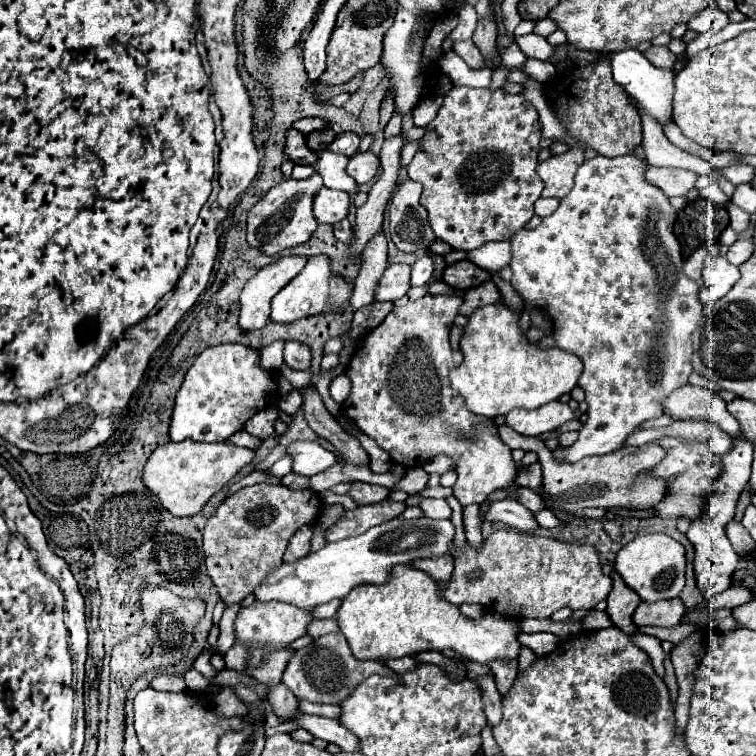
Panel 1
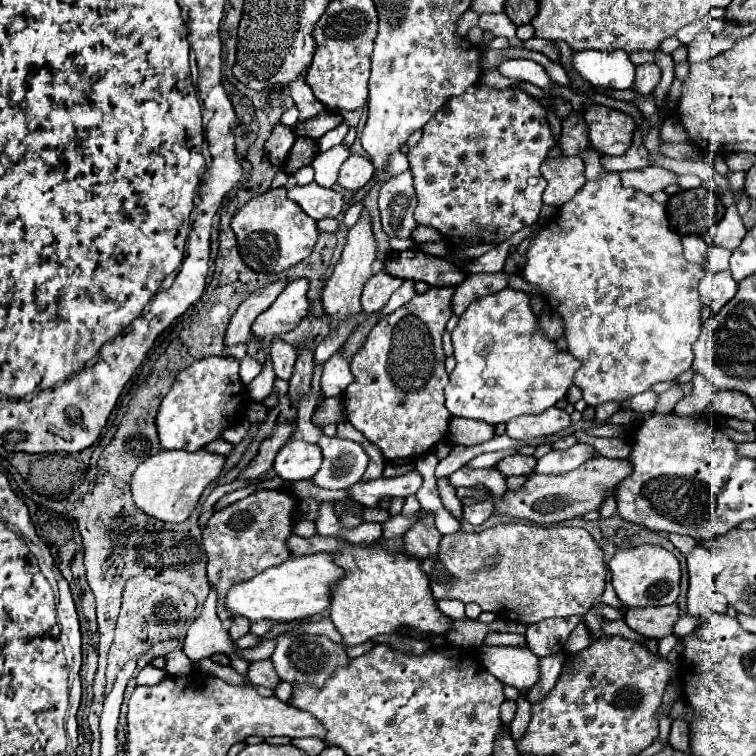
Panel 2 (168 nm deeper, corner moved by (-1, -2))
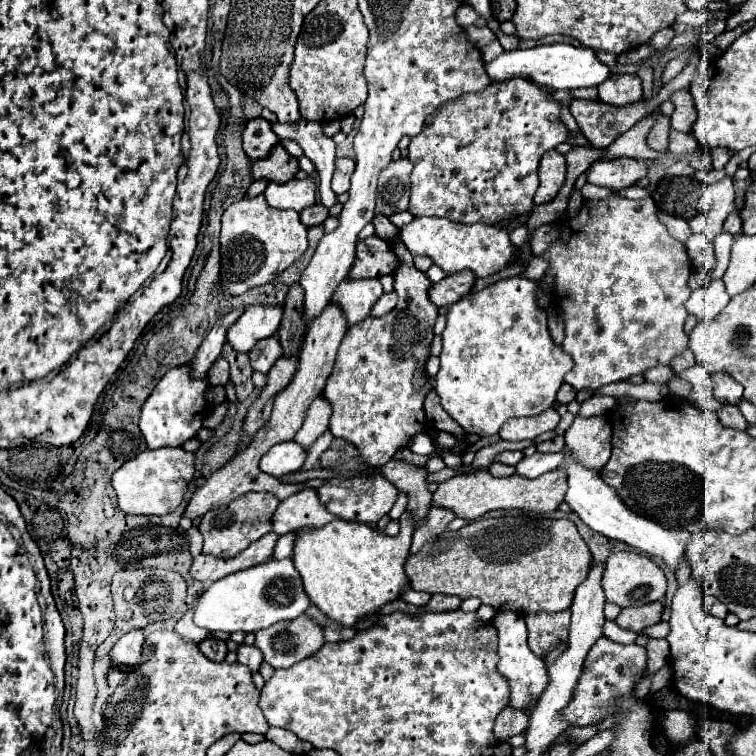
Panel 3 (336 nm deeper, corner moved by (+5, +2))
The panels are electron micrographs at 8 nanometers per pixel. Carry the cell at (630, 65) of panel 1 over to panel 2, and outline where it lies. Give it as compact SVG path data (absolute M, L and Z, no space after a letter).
M622 49L580 51L572 57L572 69L594 87L602 85L608 89L630 89L636 79L636 65Z

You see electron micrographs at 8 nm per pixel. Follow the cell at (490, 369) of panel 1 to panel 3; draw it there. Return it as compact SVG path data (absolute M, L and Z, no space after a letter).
M526 277L502 279L460 299L446 315L440 371L434 377L434 387L442 399L442 407L468 435L476 433L480 437L490 437L496 435L498 429L512 417L534 417L554 407L556 391L564 383L568 369L574 365L572 357L552 341L546 323L546 311L536 303L536 291L536 281Z

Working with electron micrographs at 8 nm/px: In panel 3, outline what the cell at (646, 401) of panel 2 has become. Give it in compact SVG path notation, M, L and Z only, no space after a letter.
M592 395L590 399L586 399L580 407L580 415L582 417L594 417L594 415L604 415L608 413L608 409L612 409L616 405L614 397L608 395Z

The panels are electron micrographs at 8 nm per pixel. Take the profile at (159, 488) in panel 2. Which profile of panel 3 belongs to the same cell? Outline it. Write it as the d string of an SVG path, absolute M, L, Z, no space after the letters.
M162 447L154 451L144 451L134 459L126 461L114 475L112 487L118 495L118 507L132 515L168 515L172 513L194 477L194 453L180 447Z

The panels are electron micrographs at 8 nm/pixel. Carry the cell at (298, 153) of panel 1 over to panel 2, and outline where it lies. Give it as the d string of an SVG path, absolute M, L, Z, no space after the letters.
M278 123L270 135L270 139L266 141L266 153L270 155L270 161L276 167L284 167L290 149L294 145L294 131L292 127L286 127L282 123Z

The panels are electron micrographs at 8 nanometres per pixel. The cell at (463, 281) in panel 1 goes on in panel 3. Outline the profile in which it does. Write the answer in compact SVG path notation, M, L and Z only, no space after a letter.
M376 235L362 239L356 243L356 259L350 267L348 279L366 279L366 277L382 277L390 275L392 267L396 267L396 259L388 243Z

